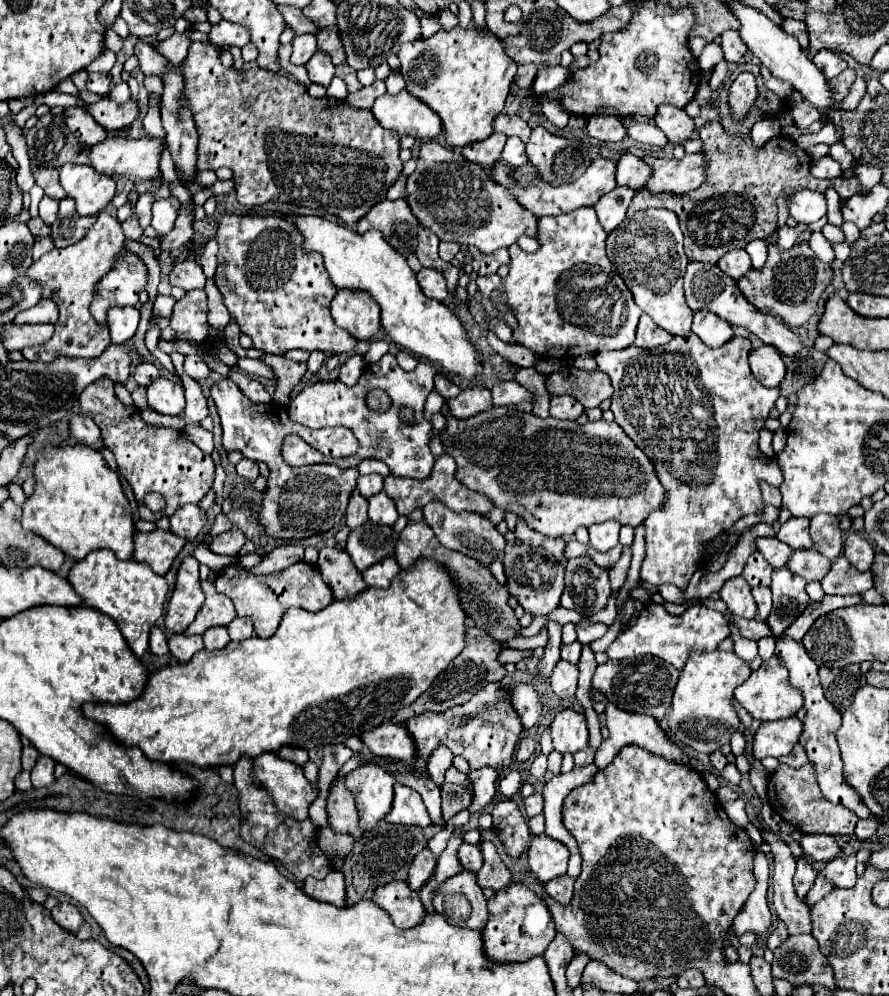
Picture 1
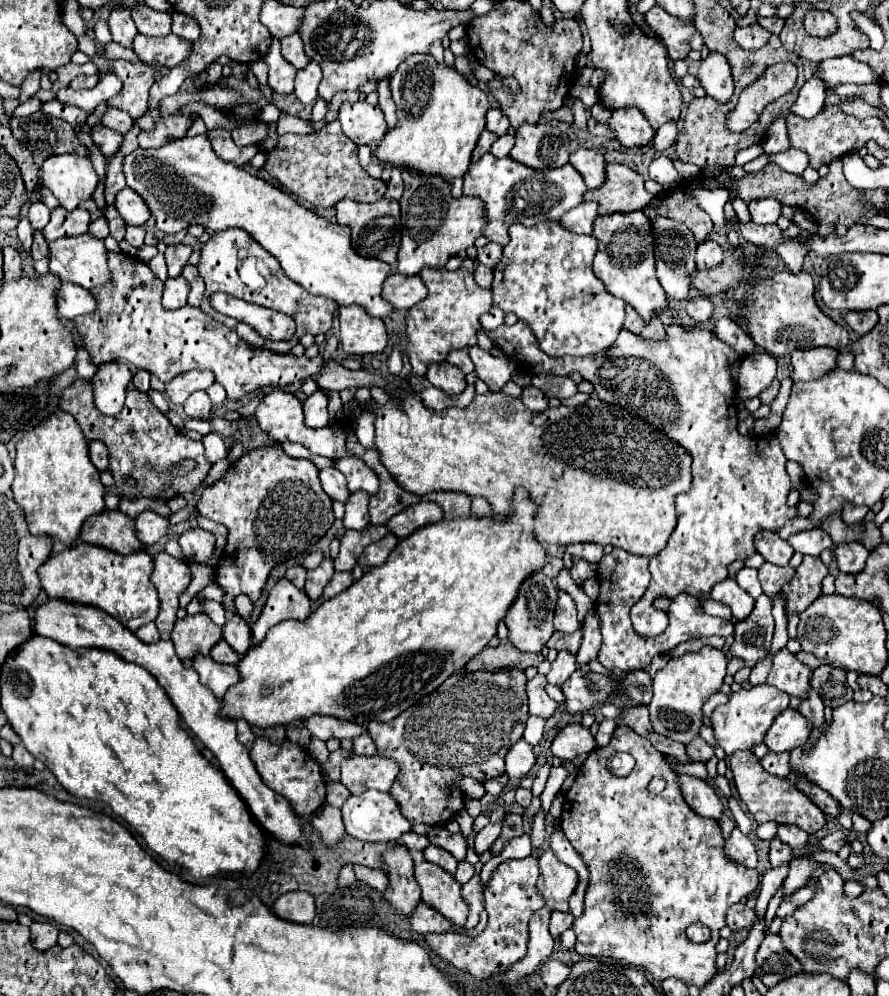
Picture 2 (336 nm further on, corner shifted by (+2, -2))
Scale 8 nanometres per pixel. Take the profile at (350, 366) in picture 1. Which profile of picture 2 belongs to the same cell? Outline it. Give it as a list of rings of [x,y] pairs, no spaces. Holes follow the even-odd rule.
[[[318,388],[312,396],[306,398],[304,402],[304,414],[306,414],[306,422],[312,428],[322,428],[330,422],[330,414],[328,414],[328,394],[326,390]]]

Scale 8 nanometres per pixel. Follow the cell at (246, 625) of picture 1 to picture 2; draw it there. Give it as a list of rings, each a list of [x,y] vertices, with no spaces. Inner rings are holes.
[[[234,614],[224,624],[224,640],[242,656],[250,648],[250,626],[244,622],[242,616]]]

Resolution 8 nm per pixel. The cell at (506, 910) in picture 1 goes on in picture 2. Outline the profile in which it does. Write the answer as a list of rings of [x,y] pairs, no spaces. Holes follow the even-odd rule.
[[[528,856],[524,860],[506,860],[502,862],[492,880],[486,884],[486,912],[488,924],[476,938],[466,938],[458,932],[426,934],[424,940],[432,952],[438,954],[444,962],[470,972],[480,980],[488,980],[496,974],[506,974],[520,958],[526,956],[528,944],[528,922],[538,908],[542,908],[542,896],[536,890],[538,880],[538,858]]]

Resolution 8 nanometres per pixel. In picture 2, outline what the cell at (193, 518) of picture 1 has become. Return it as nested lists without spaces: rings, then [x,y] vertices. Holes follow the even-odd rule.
[[[142,512],[136,518],[136,534],[146,546],[156,544],[160,538],[166,538],[170,530],[170,520],[156,512]]]

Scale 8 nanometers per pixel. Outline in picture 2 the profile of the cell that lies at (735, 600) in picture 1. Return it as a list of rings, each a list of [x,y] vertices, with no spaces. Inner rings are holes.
[[[726,578],[724,582],[714,584],[710,596],[712,596],[712,600],[718,600],[718,602],[730,606],[732,616],[736,620],[748,618],[754,608],[754,600],[750,598],[750,594],[746,594],[746,590],[742,590],[738,586],[738,582],[734,578]]]

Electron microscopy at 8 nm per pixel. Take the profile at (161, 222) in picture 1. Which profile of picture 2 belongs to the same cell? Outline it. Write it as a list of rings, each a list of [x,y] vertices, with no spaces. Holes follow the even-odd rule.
[[[124,188],[122,192],[118,192],[116,210],[120,212],[120,216],[124,218],[126,224],[134,224],[134,226],[144,224],[152,216],[146,202],[130,188]]]

